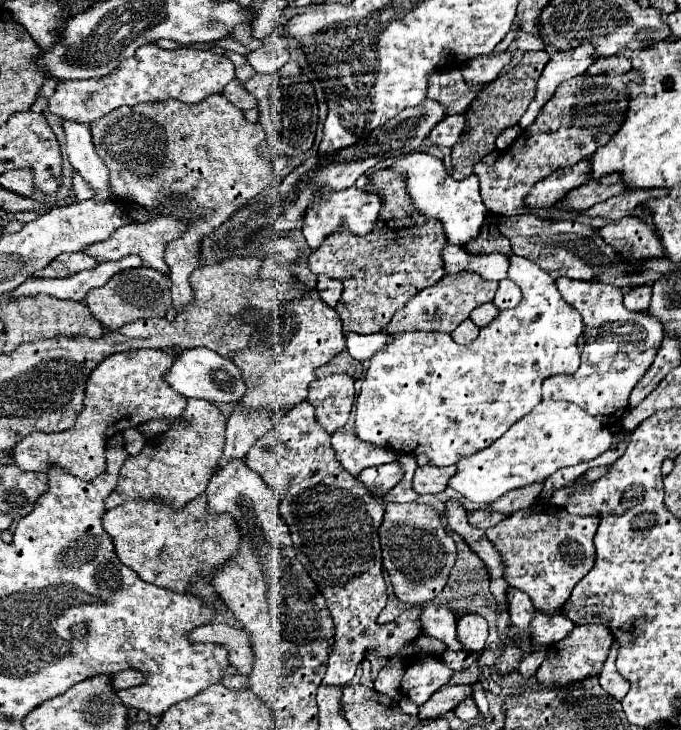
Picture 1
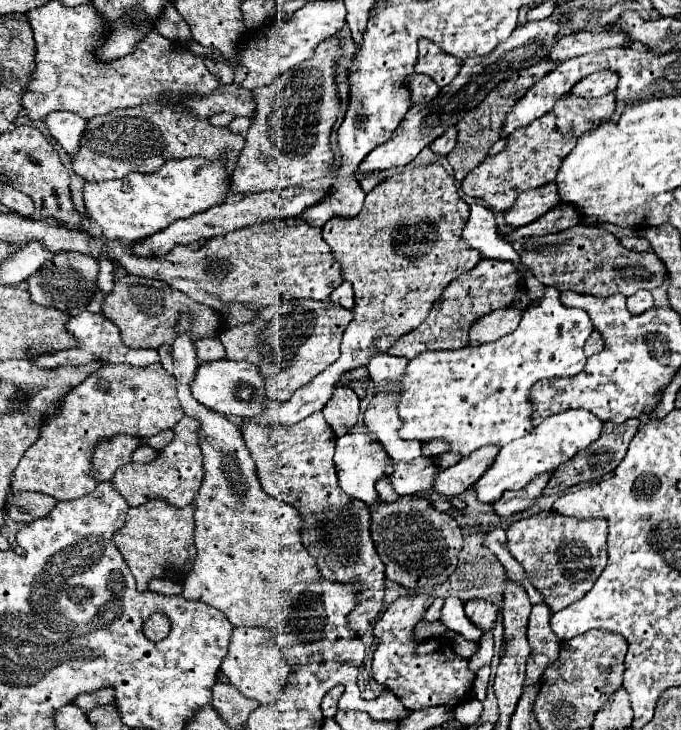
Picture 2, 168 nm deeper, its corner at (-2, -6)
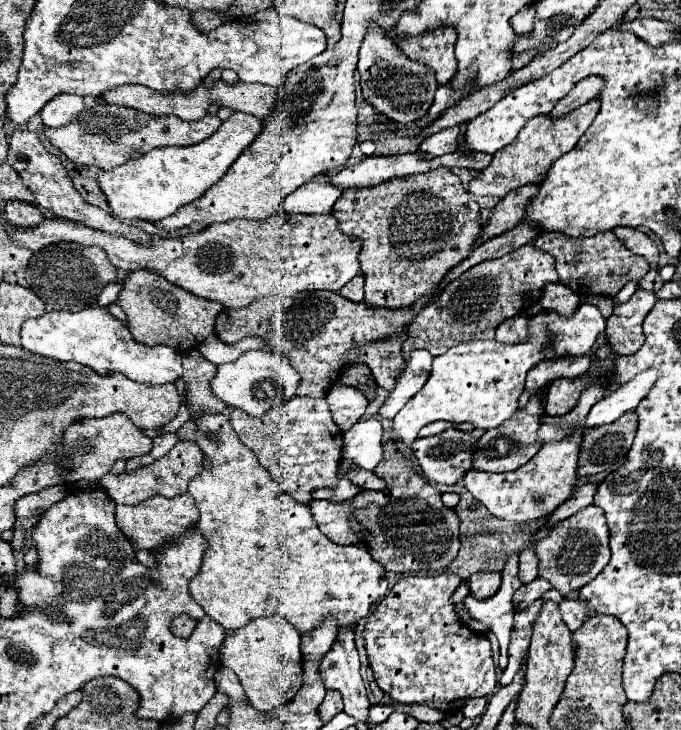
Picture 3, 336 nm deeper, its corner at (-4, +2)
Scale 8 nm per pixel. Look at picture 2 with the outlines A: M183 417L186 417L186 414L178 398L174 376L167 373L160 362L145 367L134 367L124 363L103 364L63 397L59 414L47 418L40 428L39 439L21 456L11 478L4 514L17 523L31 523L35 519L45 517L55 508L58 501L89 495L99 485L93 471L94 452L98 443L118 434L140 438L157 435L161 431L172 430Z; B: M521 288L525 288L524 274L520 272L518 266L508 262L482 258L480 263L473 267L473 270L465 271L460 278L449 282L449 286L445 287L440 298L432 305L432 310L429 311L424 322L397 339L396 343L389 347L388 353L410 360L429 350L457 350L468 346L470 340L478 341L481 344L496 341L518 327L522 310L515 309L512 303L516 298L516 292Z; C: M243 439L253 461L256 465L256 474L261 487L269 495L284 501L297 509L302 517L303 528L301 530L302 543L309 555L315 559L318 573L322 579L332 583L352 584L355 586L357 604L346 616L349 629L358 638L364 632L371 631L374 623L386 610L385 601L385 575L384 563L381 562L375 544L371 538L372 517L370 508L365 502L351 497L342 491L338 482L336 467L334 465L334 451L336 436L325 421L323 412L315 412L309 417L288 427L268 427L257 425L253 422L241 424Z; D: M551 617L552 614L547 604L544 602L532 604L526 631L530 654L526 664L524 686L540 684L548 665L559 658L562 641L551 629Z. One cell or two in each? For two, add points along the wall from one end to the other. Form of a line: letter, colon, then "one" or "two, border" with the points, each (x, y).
A: two, border (10, 490), (41, 491), (50, 494), (58, 500)
B: two, border (511, 306), (502, 306), (481, 315), (468, 328), (467, 333), (470, 339)
C: one
D: one

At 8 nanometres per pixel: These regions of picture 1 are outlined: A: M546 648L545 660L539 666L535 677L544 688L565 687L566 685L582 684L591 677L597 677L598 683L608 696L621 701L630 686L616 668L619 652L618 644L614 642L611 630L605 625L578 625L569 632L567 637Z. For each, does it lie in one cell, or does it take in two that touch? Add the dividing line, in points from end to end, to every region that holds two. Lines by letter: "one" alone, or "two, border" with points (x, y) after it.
A: two, border (615, 643), (609, 650), (599, 677)

